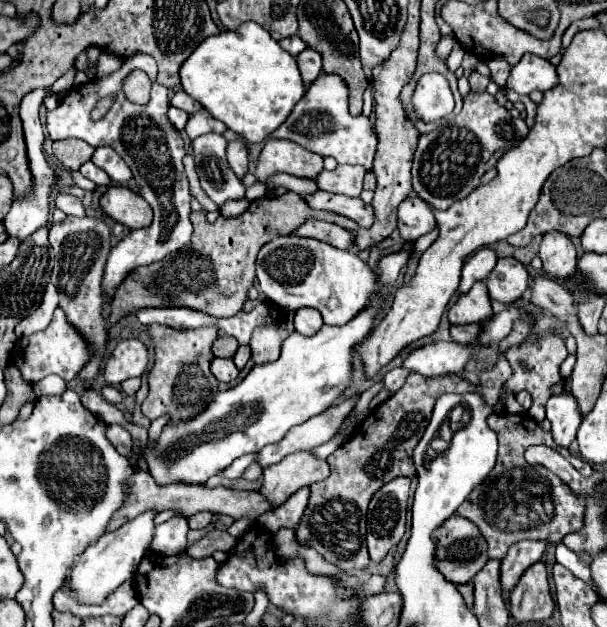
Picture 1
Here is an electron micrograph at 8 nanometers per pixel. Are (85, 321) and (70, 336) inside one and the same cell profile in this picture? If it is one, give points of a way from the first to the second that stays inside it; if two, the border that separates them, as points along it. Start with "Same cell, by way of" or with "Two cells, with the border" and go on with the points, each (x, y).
Two cells, with the border (59, 306), (64, 310), (68, 321), (75, 325), (84, 334), (85, 340), (88, 340), (95, 347), (95, 355), (77, 377)

